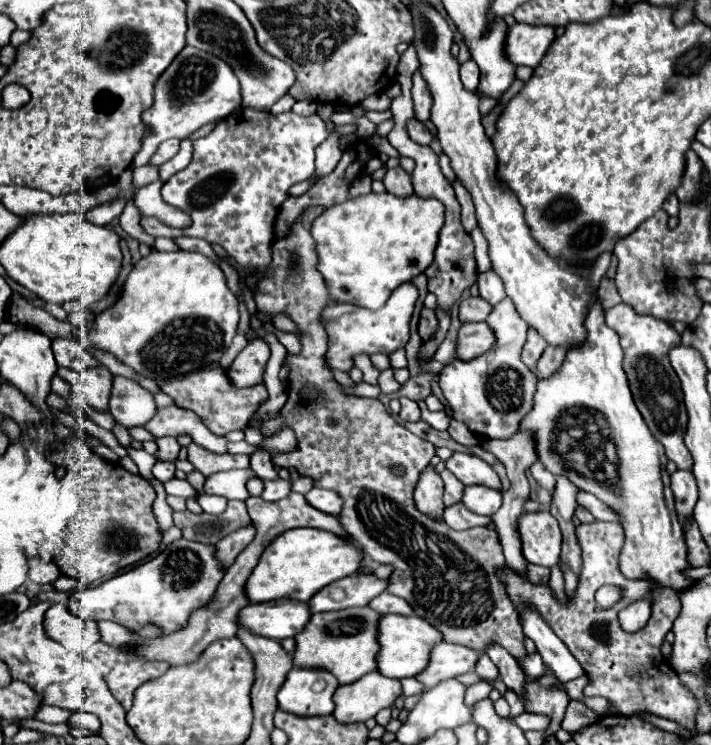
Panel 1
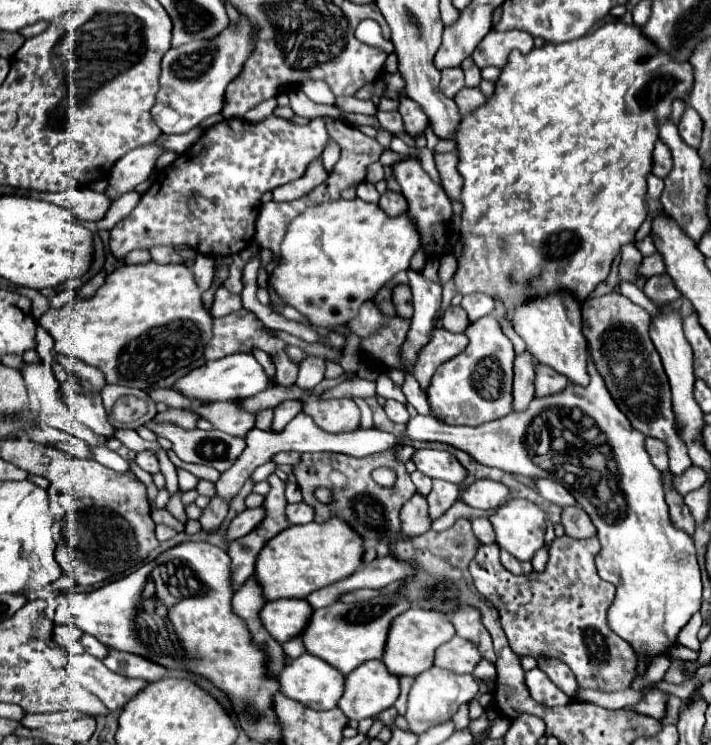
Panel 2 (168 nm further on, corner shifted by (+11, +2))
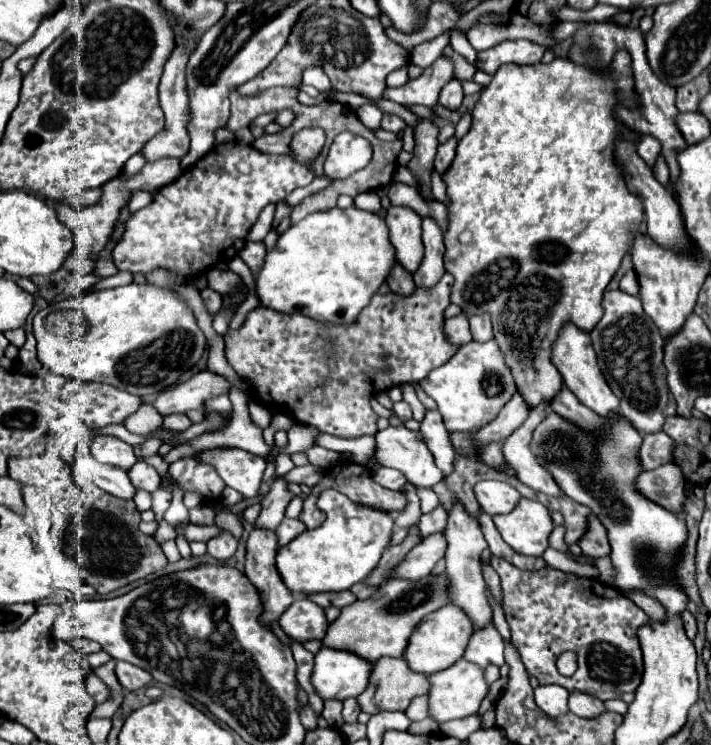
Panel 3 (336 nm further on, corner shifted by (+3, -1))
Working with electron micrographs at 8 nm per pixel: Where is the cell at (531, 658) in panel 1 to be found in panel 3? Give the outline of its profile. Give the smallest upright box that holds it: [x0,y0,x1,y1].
[535,684,569,718]

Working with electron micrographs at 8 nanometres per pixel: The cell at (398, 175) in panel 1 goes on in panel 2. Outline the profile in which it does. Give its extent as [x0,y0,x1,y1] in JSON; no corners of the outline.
[379,191,407,217]

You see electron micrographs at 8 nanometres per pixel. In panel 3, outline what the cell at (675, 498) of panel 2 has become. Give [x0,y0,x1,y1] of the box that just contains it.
[637,462,687,514]

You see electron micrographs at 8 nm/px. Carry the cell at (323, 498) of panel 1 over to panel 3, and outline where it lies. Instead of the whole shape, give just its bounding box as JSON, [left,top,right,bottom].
[275,518,307,544]

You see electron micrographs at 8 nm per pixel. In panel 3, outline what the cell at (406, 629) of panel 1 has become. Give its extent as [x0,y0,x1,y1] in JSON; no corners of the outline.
[403,604,473,674]

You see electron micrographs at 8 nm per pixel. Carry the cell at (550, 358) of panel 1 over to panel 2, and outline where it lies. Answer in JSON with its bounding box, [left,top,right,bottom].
[535,365,567,397]

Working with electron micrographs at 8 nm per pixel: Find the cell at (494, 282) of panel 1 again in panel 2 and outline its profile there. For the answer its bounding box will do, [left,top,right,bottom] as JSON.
[461,293,495,323]

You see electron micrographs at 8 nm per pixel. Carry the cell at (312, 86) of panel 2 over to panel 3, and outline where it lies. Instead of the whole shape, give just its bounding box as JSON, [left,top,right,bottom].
[303,68,335,94]

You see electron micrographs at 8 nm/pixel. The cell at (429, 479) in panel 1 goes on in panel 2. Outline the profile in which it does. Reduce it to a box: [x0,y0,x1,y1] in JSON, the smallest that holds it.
[401,495,431,537]

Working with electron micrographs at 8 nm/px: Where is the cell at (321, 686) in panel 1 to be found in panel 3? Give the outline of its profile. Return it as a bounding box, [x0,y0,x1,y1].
[311,648,371,700]

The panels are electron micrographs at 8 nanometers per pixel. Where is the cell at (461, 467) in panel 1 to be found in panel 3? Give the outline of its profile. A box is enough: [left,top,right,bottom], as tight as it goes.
[375,426,443,486]

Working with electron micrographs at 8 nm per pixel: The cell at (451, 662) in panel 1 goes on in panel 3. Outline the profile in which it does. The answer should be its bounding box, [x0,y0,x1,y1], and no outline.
[463,624,503,668]

